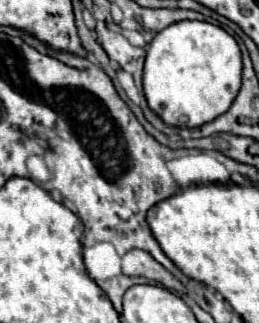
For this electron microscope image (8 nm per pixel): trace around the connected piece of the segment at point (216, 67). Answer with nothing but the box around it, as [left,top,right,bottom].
[143,20,241,128]

